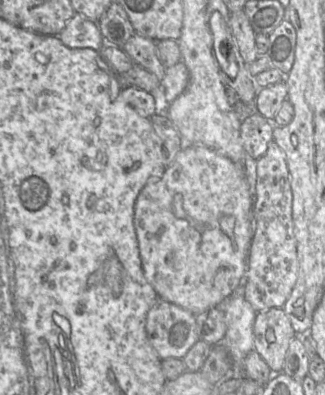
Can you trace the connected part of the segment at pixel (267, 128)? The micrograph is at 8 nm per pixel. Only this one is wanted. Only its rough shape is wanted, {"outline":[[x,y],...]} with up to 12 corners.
{"outline":[[258,112],[242,117],[240,138],[257,161],[272,141],[273,122]]}

